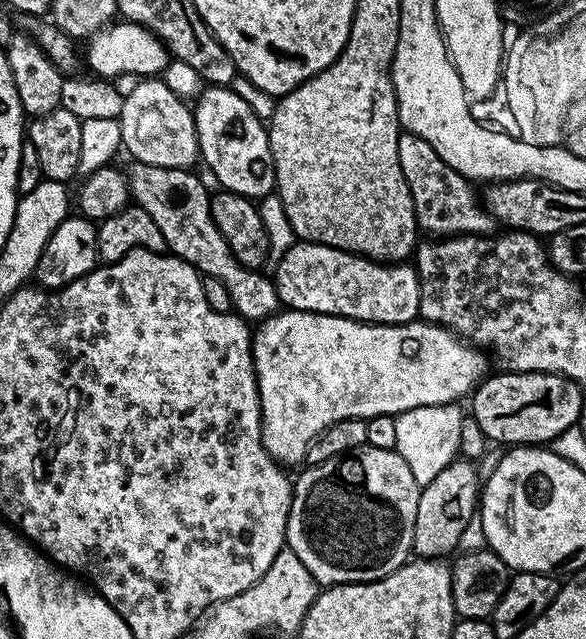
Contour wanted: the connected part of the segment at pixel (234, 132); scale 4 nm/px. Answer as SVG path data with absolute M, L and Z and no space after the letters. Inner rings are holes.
M208 85L206 89L200 96L199 103L194 103L193 106L201 162L211 169L212 176L220 182L218 185L222 189L252 200L260 200L270 195L275 190L275 169L264 119L255 114L253 108L249 108L247 101L239 95L238 89L213 85Z

